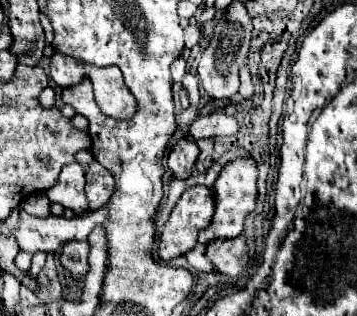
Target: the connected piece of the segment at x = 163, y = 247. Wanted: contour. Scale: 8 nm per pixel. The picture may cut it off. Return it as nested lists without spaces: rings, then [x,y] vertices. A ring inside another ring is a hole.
[[[195,185],[183,191],[159,237],[159,257],[163,261],[185,255],[197,245],[199,231],[209,227],[213,219],[213,197],[213,191],[203,185]]]

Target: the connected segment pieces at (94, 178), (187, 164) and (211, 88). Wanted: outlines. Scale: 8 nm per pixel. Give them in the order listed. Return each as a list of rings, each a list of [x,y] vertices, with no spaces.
[[[93,161],[89,165],[87,185],[85,185],[85,195],[87,195],[87,201],[89,201],[89,211],[95,211],[95,209],[103,207],[109,201],[113,187],[115,187],[113,175],[101,163]]]
[[[179,139],[169,151],[167,165],[173,171],[175,179],[187,179],[195,171],[195,161],[199,155],[199,147],[191,139]]]
[[[235,1],[227,7],[227,11],[217,19],[213,37],[209,41],[209,47],[205,49],[201,61],[199,61],[199,81],[209,97],[213,99],[229,99],[237,95],[239,91],[239,69],[247,61],[249,41],[251,41],[251,17],[245,11],[245,3]]]

